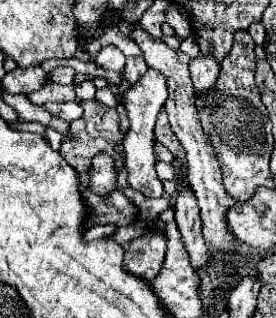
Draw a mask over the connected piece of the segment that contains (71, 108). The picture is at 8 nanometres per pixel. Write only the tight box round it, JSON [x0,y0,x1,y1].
[44,100,82,122]

